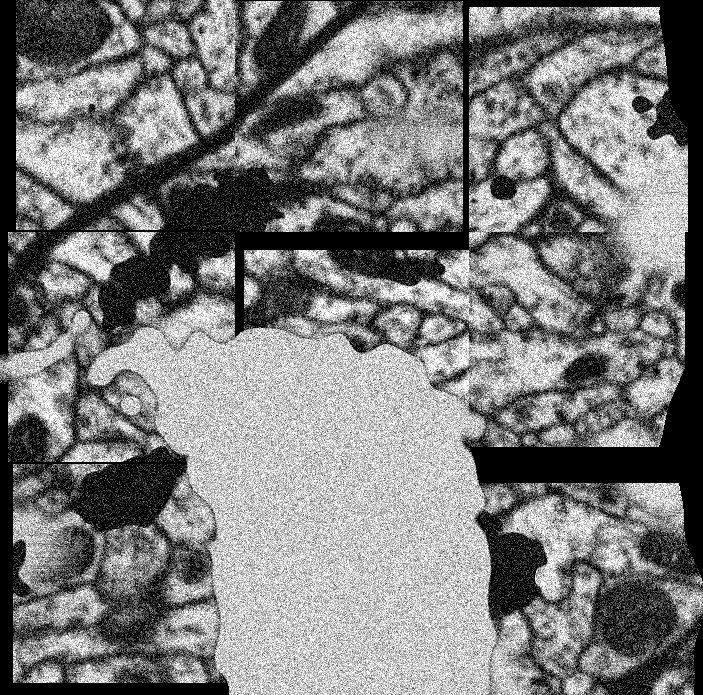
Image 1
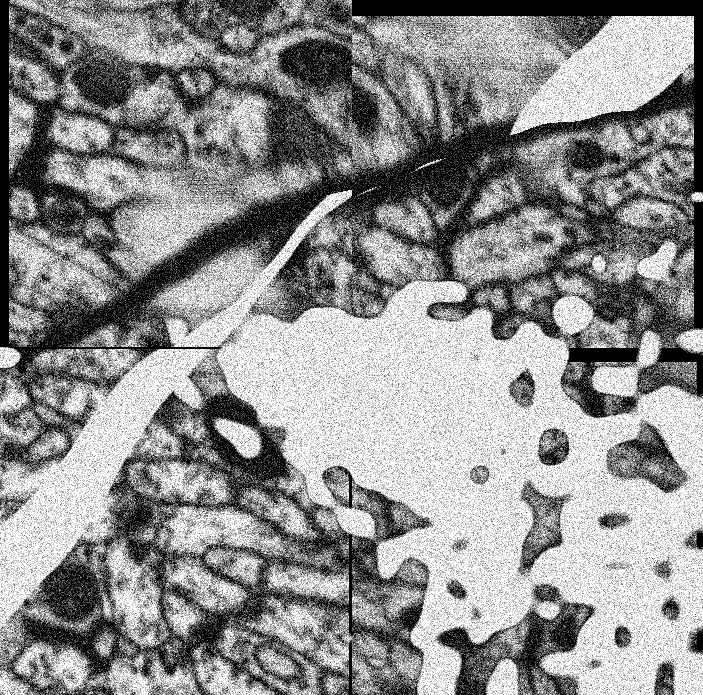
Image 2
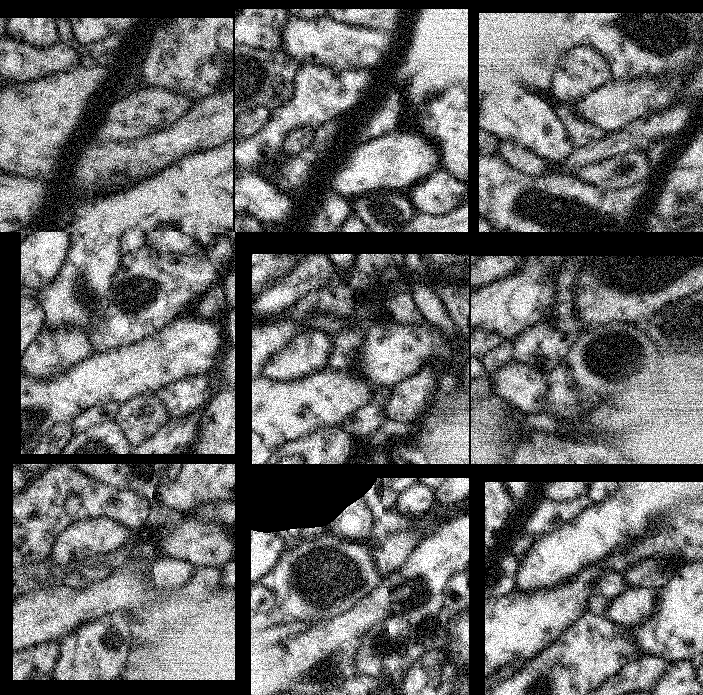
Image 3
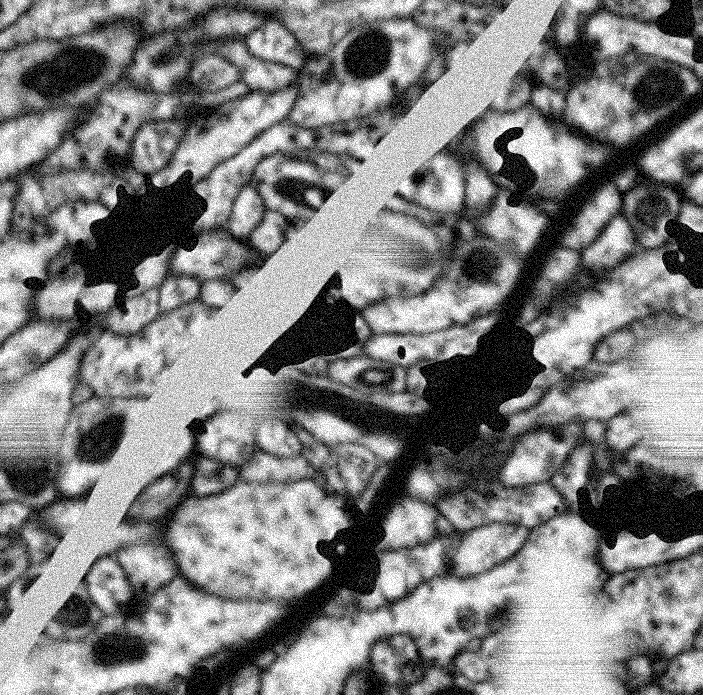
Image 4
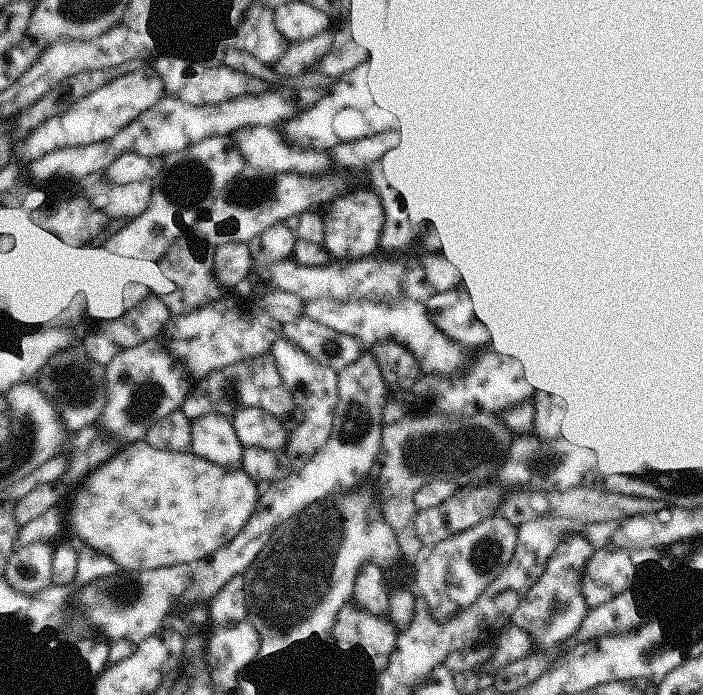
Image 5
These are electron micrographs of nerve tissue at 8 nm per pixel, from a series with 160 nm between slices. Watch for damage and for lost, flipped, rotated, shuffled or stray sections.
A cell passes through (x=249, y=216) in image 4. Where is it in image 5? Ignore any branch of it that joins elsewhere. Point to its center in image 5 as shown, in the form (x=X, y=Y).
(x=277, y=245)

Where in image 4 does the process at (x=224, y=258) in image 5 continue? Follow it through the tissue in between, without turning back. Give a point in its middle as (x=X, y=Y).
(x=174, y=292)

